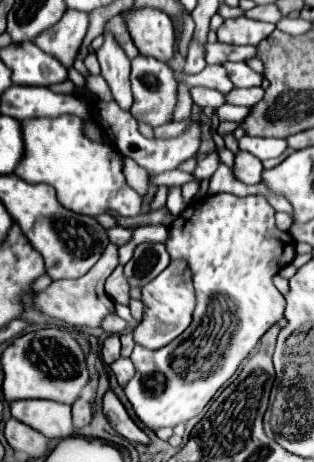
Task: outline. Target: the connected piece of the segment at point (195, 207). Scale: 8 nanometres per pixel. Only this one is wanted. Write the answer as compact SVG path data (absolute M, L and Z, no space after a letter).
M214 194L214 196L206 196L206 198L202 198L202 200L194 202L194 204L190 204L190 206L170 224L170 228L168 228L168 238L166 238L164 244L166 244L168 254L170 254L172 260L174 260L174 258L186 258L186 260L188 260L190 270L192 270L192 274L194 274L194 288L196 288L198 304L196 304L196 310L194 310L194 320L192 320L190 328L184 330L184 334L180 334L176 340L172 340L168 346L164 346L164 348L160 348L160 350L146 350L146 348L136 346L134 352L132 352L132 356L130 356L130 360L134 362L136 372L134 372L134 376L122 386L122 390L124 390L126 398L130 400L130 404L132 404L134 412L136 412L136 416L140 418L140 422L142 422L144 426L148 426L152 432L156 432L158 428L174 428L176 424L188 422L190 418L194 418L196 414L200 414L202 408L204 408L204 406L210 402L210 398L216 394L216 390L238 370L240 362L252 352L252 348L258 344L258 340L264 336L264 332L266 332L270 326L278 324L278 322L284 318L284 306L286 306L286 302L284 302L284 296L282 296L282 294L278 292L278 288L274 286L272 278L274 278L286 264L290 264L292 258L296 256L296 242L294 242L294 238L292 238L288 232L280 232L280 230L276 228L276 224L274 224L274 208L272 208L272 206L268 204L268 200L262 198L262 196L244 196L244 198L238 198L238 196L234 196L234 194Z

